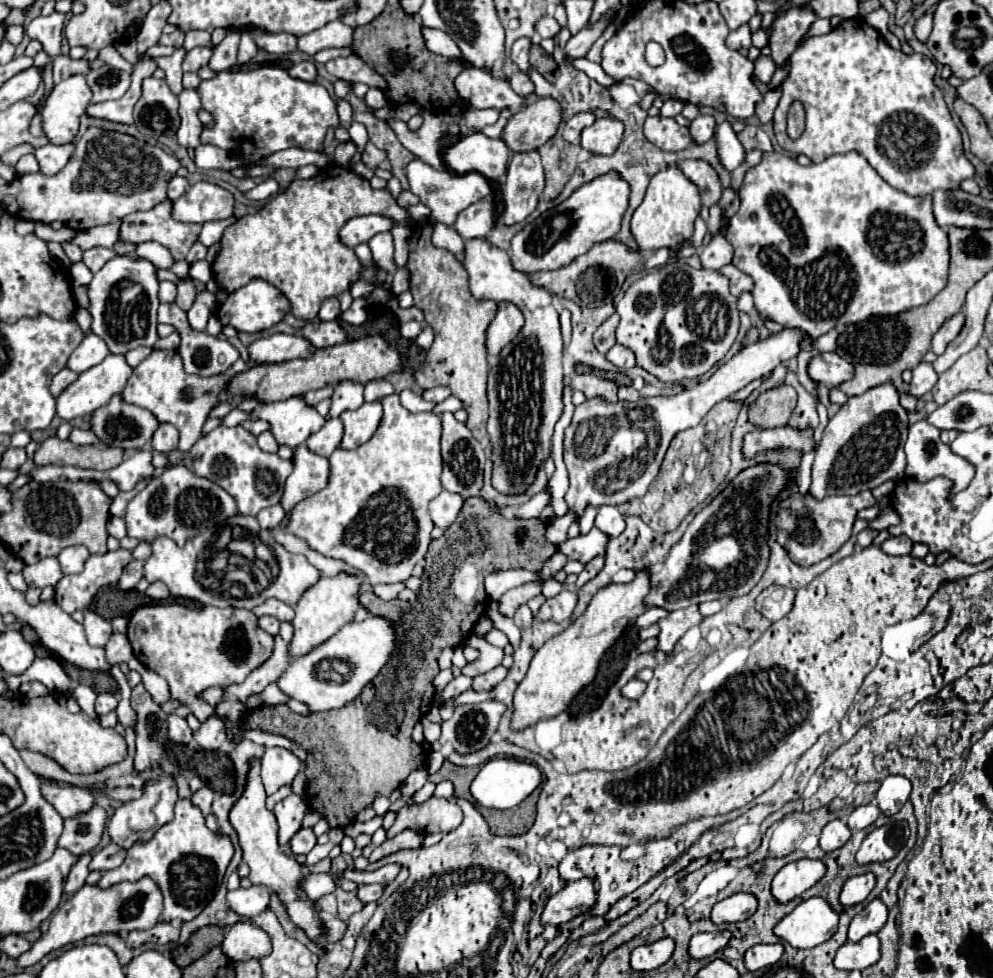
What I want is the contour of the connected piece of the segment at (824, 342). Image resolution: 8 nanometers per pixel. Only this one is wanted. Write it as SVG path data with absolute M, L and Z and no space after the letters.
M830 330L828 334L824 334L818 340L814 340L814 344L816 344L816 348L820 352L836 352L836 348L838 348L838 332Z

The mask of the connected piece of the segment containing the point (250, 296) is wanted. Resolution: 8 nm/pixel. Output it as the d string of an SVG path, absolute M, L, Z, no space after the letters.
M254 278L250 284L228 294L226 302L218 306L218 320L222 322L222 326L232 326L238 332L256 334L256 332L274 328L288 312L290 312L288 298L270 282L266 282L262 278Z

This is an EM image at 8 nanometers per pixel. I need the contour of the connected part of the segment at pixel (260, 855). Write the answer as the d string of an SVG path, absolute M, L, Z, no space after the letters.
M252 758L250 760L250 770L246 774L246 786L242 796L234 802L232 810L230 810L230 824L236 828L238 838L240 838L240 848L244 852L244 862L250 866L250 882L252 884L262 884L268 886L286 906L286 912L290 916L290 920L302 928L310 940L314 940L320 948L324 948L326 944L326 934L328 928L324 926L324 920L320 918L316 906L312 900L308 900L306 896L300 896L300 882L306 880L306 874L302 872L302 866L288 854L280 852L278 846L278 824L276 824L276 816L266 808L266 792L260 780L260 758Z

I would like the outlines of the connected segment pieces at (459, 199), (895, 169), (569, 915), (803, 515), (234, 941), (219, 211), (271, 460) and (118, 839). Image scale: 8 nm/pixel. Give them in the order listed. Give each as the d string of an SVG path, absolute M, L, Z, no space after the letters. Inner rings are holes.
M412 160L406 168L406 176L410 182L410 190L420 196L420 202L432 210L430 220L432 222L442 222L446 226L454 226L454 220L464 212L470 204L482 200L484 196L492 194L490 182L478 174L478 172L468 172L468 174L456 174L452 170L438 170L428 166L422 160Z
M864 18L844 20L844 22L840 22L834 30L830 30L828 34L804 38L804 40L800 42L800 46L792 52L792 56L790 56L790 74L788 74L788 78L786 78L784 84L782 84L782 98L780 98L780 104L778 104L778 108L776 108L776 112L774 112L774 120L772 120L772 122L774 122L776 140L778 140L778 144L780 144L784 150L788 150L788 152L792 152L792 154L796 154L796 156L798 156L798 154L804 154L804 156L808 156L812 162L822 162L822 160L826 160L826 158L832 156L832 154L848 154L850 150L856 150L858 154L862 154L862 156L868 160L868 164L870 164L890 186L898 188L898 190L904 190L904 192L910 194L910 196L932 196L934 190L944 190L944 192L948 192L948 190L958 190L960 184L962 184L962 180L974 178L976 170L974 170L974 166L970 164L970 160L964 156L960 130L956 128L956 124L954 124L954 120L952 120L952 116L950 116L950 110L948 110L948 106L946 106L946 102L944 102L944 98L942 98L940 88L938 88L938 86L934 84L934 80L932 80L934 74L936 74L936 66L934 66L934 62L932 62L928 56L924 56L924 54L906 56L904 52L890 48L890 44L880 36L880 32L878 32L876 28L872 28ZM794 100L800 100L800 102L804 104L804 108L806 108L806 130L804 130L804 134L802 134L798 140L790 140L788 134L786 134L786 114L788 114L790 102L794 102Z
M582 878L566 882L566 886L548 900L542 912L542 922L560 926L580 914L588 914L594 906L596 906L596 892L592 880Z
M865 490L858 496L828 496L826 500L814 500L806 496L804 500L796 494L790 500L784 500L780 504L780 512L776 516L776 528L778 528L778 542L782 548L788 550L790 558L798 566L812 566L820 560L834 554L842 544L848 542L852 536L852 526L856 520L856 514L860 510L871 507L875 498L870 490Z
M238 922L226 930L226 938L220 948L232 962L246 962L268 956L272 952L272 942L270 936L252 922Z
M196 182L172 202L172 218L178 222L208 222L230 218L234 198L228 190L210 182Z
M242 426L214 428L190 448L190 456L194 472L222 486L236 500L238 512L244 516L256 516L262 508L278 504L284 492L284 482L294 470L292 458L282 460L278 454L262 452L256 444L256 436Z
M164 774L158 782L148 782L142 798L122 804L114 812L114 816L110 818L108 834L110 834L112 842L118 844L124 850L132 848L136 842L148 842L158 828L162 828L166 822L170 822L174 818L172 810L174 810L176 800L178 800L178 796L176 796L176 782L174 782L174 778L170 774Z

